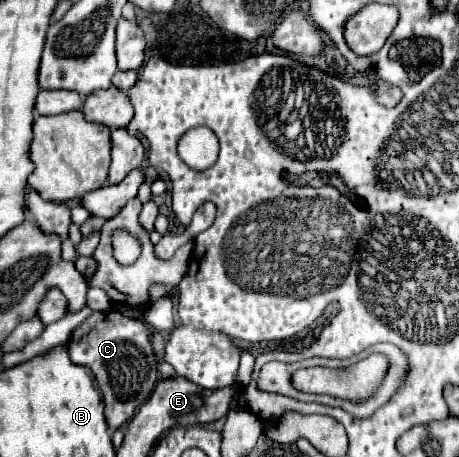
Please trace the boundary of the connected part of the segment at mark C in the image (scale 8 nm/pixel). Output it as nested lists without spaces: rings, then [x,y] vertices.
[[[117,311],[91,313],[77,329],[73,329],[67,351],[73,363],[85,365],[93,371],[105,397],[105,417],[109,431],[117,431],[123,423],[127,423],[147,401],[159,381],[157,357],[151,345],[149,327],[139,319],[125,317]]]

